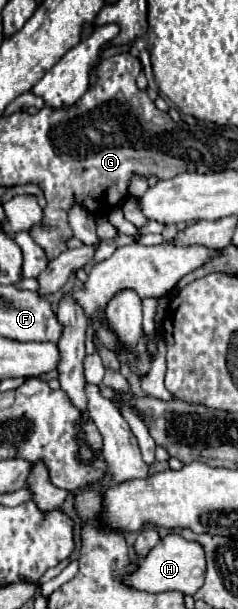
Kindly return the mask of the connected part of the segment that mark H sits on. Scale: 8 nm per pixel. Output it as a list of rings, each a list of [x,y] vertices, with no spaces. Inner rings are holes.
[[[167,535],[163,541],[159,541],[153,551],[145,559],[133,559],[137,563],[137,571],[125,579],[127,585],[149,591],[149,593],[161,593],[161,591],[181,591],[181,593],[195,593],[203,581],[205,581],[205,551],[199,543],[187,541],[181,535]]]

